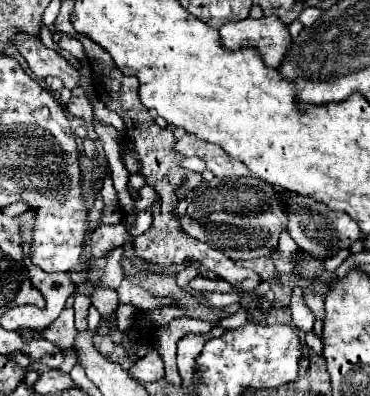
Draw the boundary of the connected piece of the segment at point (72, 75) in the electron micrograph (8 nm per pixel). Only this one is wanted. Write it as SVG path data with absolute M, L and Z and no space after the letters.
M36 38L34 42L22 42L22 46L18 48L20 54L26 58L30 70L38 76L58 76L66 88L74 90L80 86L80 76L78 70L74 66L70 66L66 62L66 58L62 58L58 52L46 48L40 38Z

